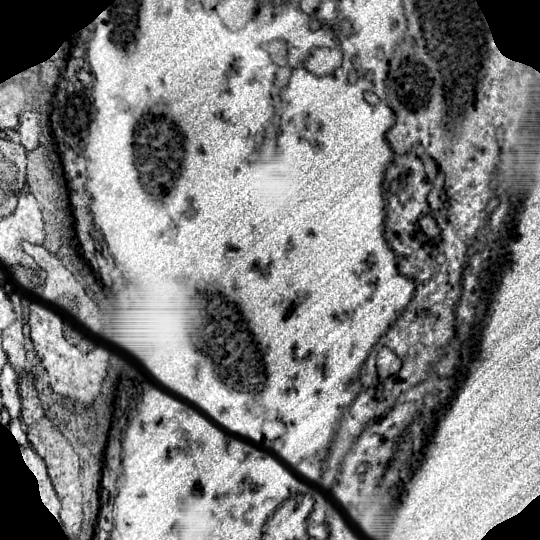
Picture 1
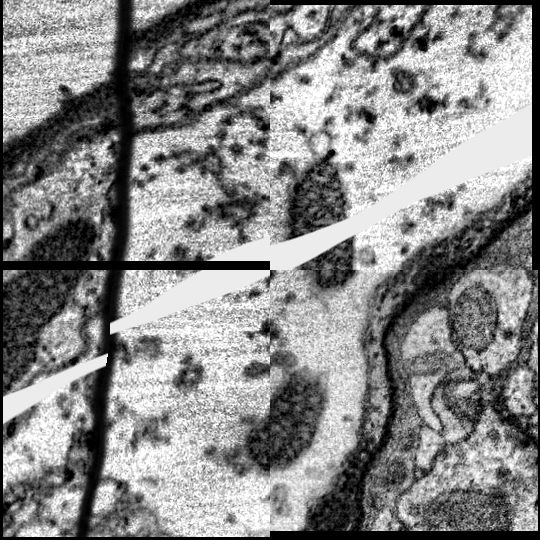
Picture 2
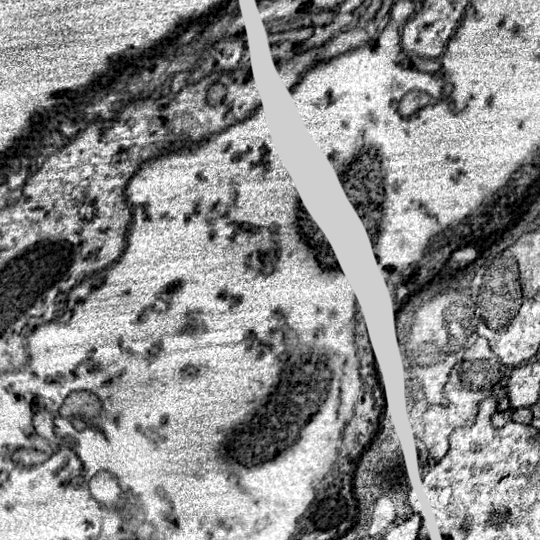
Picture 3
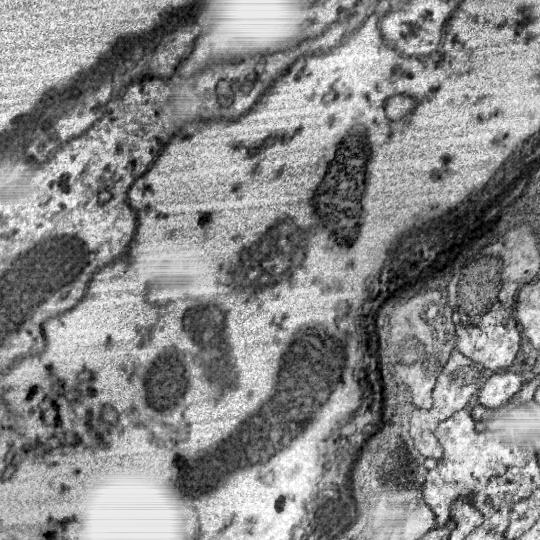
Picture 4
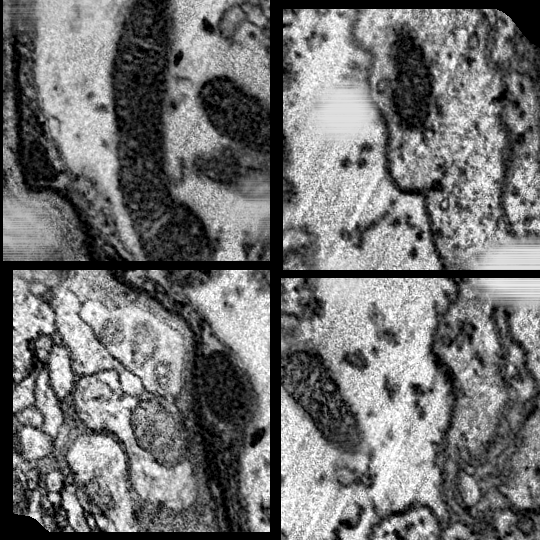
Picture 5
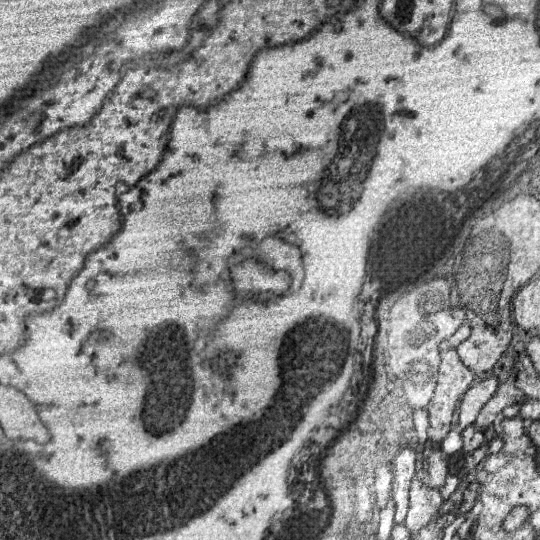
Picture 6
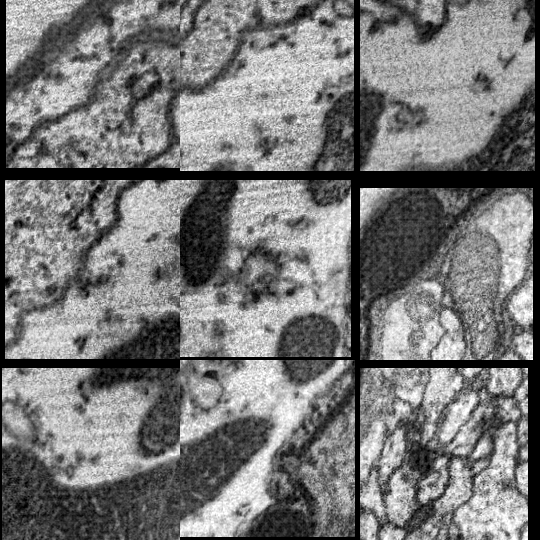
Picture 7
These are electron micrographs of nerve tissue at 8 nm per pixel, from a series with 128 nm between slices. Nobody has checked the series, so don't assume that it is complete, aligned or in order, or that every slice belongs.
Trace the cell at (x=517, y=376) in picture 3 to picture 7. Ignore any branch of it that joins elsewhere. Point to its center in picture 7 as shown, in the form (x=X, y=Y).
(x=459, y=414)

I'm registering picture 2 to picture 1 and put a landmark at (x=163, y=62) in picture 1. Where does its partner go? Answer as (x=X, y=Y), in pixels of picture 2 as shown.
(x=227, y=512)

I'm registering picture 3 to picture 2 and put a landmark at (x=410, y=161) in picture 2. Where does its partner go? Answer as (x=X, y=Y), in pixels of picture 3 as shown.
(x=451, y=162)

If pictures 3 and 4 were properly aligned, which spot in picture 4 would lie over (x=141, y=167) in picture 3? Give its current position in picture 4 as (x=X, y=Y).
(x=150, y=164)

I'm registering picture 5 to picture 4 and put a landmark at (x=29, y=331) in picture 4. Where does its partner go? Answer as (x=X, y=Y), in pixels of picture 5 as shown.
(x=367, y=45)

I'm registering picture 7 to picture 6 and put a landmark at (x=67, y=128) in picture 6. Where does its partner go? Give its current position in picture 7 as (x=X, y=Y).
(x=72, y=116)

